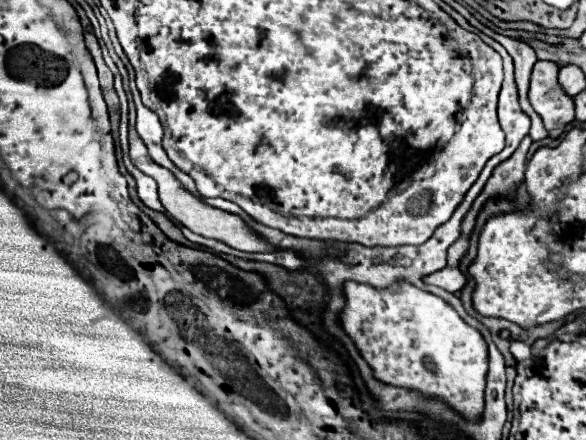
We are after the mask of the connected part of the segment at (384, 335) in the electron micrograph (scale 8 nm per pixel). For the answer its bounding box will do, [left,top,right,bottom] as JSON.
[340,280,488,422]

